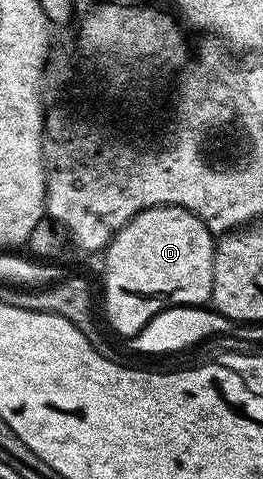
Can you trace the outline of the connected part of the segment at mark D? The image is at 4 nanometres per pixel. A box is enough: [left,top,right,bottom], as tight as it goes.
[105,205,215,337]

